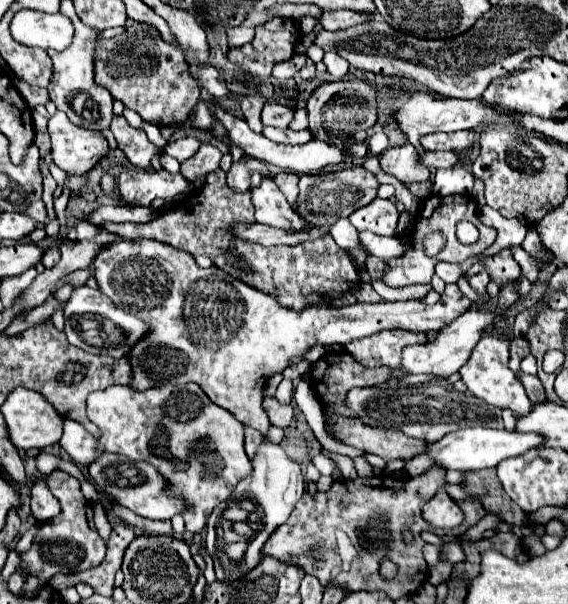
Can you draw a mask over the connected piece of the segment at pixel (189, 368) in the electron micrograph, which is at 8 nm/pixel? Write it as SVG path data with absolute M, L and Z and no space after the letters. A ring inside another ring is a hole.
M119 238L119 244L113 244L113 248L105 248L95 258L95 272L101 292L111 296L111 300L115 300L115 304L119 304L119 308L123 308L125 312L141 316L141 320L147 320L147 324L151 324L151 336L147 336L143 344L137 344L127 356L133 366L131 386L135 386L135 390L147 390L151 386L167 384L171 380L173 384L195 382L217 406L229 410L239 422L259 430L261 434L269 432L269 418L261 406L261 390L265 388L267 378L281 372L289 364L289 358L301 358L317 342L327 346L343 346L355 338L365 338L391 328L403 328L413 332L437 332L439 328L445 328L457 316L471 308L471 300L461 294L457 284L447 284L445 292L441 294L441 300L433 306L427 306L423 302L381 300L377 304L351 304L343 308L313 304L303 310L291 310L281 306L275 296L267 296L265 292L229 276L227 272L215 266L199 268L191 254L175 250L167 244L159 244L155 240Z

